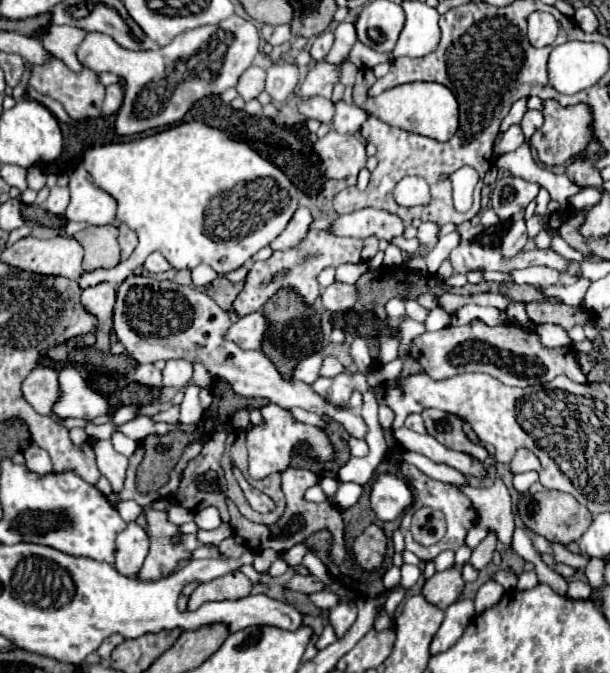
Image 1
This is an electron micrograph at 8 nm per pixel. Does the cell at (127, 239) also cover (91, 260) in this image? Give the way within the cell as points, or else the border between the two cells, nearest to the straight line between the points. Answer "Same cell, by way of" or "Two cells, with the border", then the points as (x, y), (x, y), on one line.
Two cells, with the border (117, 223), (117, 226), (119, 227), (119, 235), (117, 240), (121, 249), (121, 261)

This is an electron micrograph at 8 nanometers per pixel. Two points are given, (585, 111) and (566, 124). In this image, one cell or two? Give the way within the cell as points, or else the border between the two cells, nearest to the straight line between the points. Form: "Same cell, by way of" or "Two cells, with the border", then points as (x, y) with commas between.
Same cell, by way of (576, 122)

